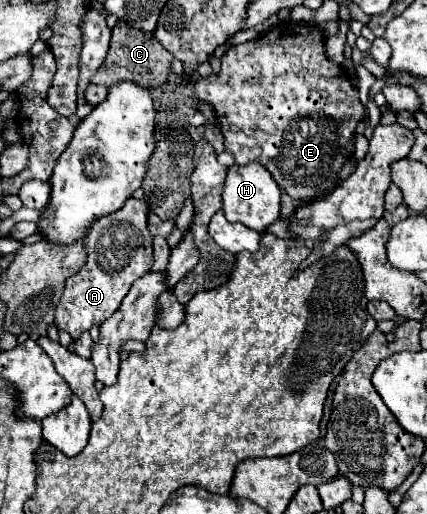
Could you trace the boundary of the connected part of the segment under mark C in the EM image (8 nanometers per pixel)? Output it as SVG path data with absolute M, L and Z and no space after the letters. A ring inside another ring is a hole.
M118 22L112 28L112 40L110 40L110 50L108 56L98 68L98 72L90 78L90 84L102 84L102 86L112 86L118 82L136 82L144 88L158 88L168 82L168 66L174 60L174 56L162 48L162 44L150 34L150 32L140 32L134 28L128 28L124 22Z

